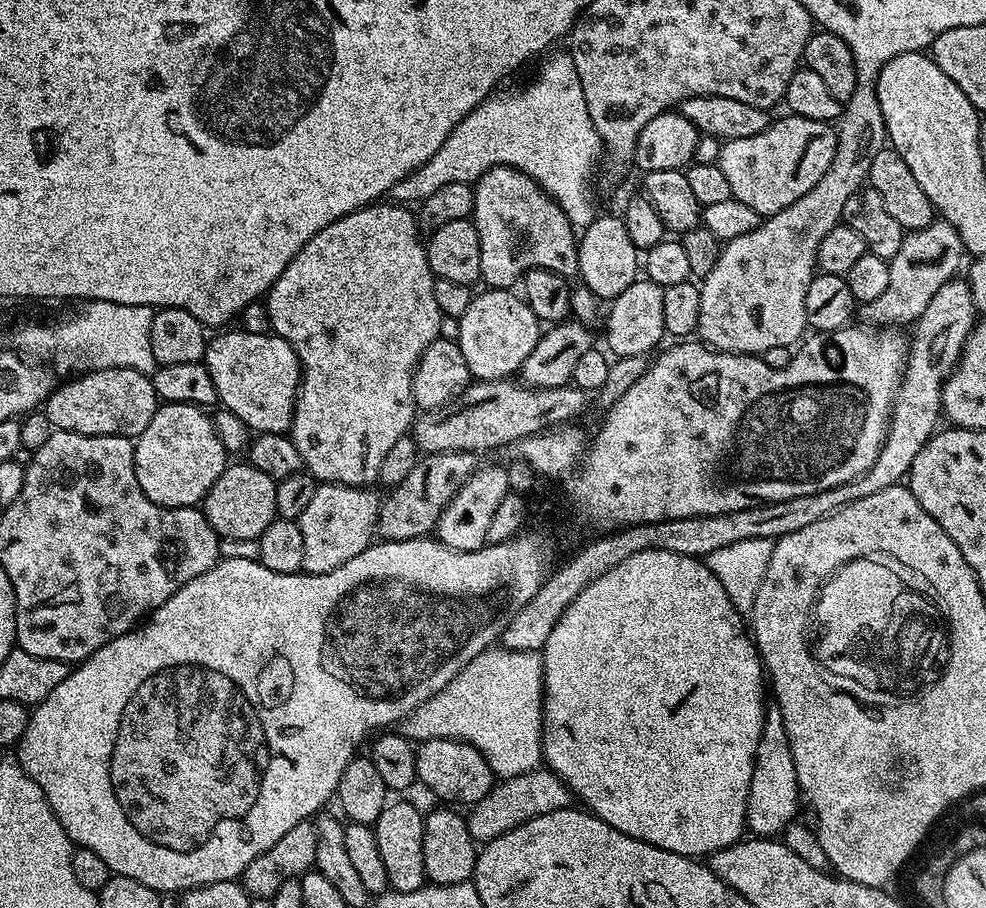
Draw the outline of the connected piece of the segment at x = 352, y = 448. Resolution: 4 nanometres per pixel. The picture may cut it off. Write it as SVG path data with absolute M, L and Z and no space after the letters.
M373 202L366 208L359 208L356 212L346 214L342 218L338 218L338 222L330 222L330 226L326 226L326 230L318 230L318 234L314 234L314 238L310 238L310 242L306 242L306 246L302 246L302 250L298 250L298 254L286 266L286 270L282 270L282 274L274 282L274 286L266 293L266 307L268 309L268 322L271 331L275 335L280 336L284 340L290 342L290 346L298 354L300 359L300 391L296 394L296 409L292 415L292 426L290 435L294 446L298 446L298 454L302 454L302 462L308 475L315 476L317 481L325 484L345 484L346 486L354 486L355 488L363 488L372 486L379 481L380 471L382 470L382 462L386 458L386 454L394 446L394 442L398 442L398 438L409 435L410 429L413 427L414 421L418 416L416 399L414 398L414 390L412 389L412 379L416 373L416 368L420 364L422 354L430 346L430 342L434 342L440 335L440 307L438 301L434 299L434 286L436 285L436 277L432 275L430 270L430 262L428 261L428 250L425 241L420 240L420 232L422 233L421 225L418 223L417 217L414 215L411 207L405 206L399 202Z

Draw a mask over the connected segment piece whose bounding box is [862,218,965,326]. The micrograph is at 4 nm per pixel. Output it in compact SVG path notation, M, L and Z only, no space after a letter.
M933 219L930 226L908 232L902 246L898 246L898 254L888 261L890 283L879 298L863 305L862 312L869 325L872 326L904 326L915 325L916 319L926 310L930 298L942 290L946 281L953 279L960 268L960 256L965 255L964 244L958 238L958 230L945 220Z

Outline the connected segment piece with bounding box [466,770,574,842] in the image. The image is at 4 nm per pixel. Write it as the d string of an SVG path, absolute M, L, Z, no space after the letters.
M547 770L518 774L509 780L493 783L490 791L478 803L467 809L466 819L472 839L487 842L554 810L571 808L574 804L572 792L567 784Z

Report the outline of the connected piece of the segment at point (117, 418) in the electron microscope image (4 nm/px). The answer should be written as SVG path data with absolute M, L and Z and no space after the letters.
M94 368L91 372L73 375L52 389L52 393L42 405L42 413L52 423L57 432L73 432L87 436L127 436L135 438L150 426L158 407L158 397L151 376L144 376L138 370L125 368Z

